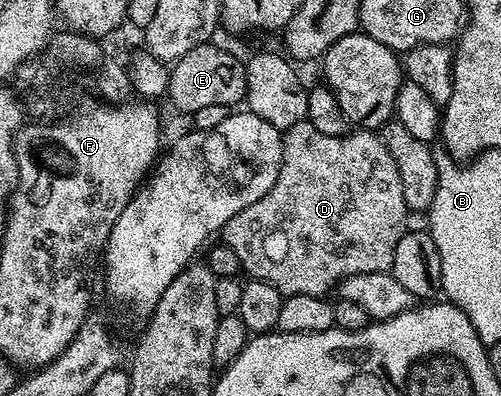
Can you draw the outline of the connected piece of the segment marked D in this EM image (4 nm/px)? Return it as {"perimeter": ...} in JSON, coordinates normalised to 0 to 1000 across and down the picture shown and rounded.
{"perimeter":[[[611,301],[589,311],[579,326],[567,328],[561,351],[561,419],[541,482],[533,482],[533,492],[525,492],[525,503],[485,523],[485,533],[477,533],[477,543],[453,553],[437,598],[453,624],[461,624],[461,634],[469,634],[477,644],[477,654],[485,662],[487,687],[491,692],[497,687],[495,697],[503,707],[537,710],[541,725],[549,725],[561,737],[563,750],[573,753],[581,745],[649,750],[655,742],[655,730],[657,737],[671,732],[681,710],[701,694],[774,689],[782,682],[788,624],[796,624],[796,604],[812,583],[808,545],[812,545],[812,530],[804,503],[804,462],[796,462],[796,422],[788,422],[788,402],[780,402],[780,381],[772,381],[766,356],[750,333],[697,331],[679,346],[663,346],[661,341],[645,341]]]}

